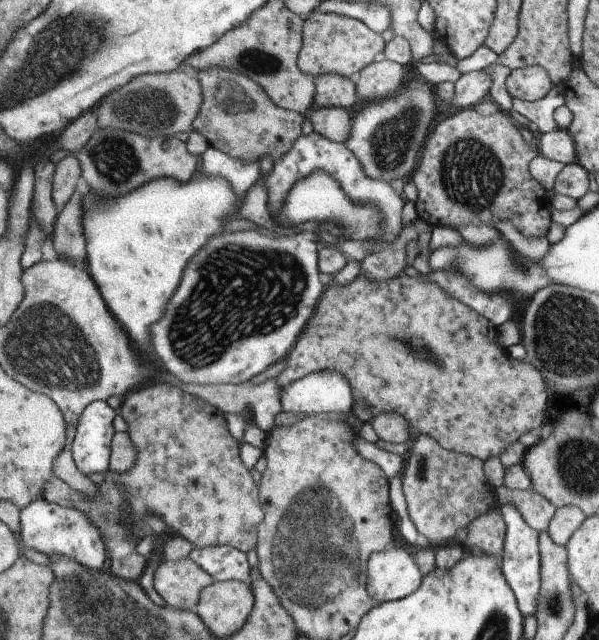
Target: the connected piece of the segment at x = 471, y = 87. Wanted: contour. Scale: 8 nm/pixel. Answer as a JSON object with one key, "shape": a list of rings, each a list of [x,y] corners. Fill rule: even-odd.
{"shape":[[[479,70],[461,75],[454,84],[450,105],[453,109],[472,108],[488,99],[489,79]]]}

